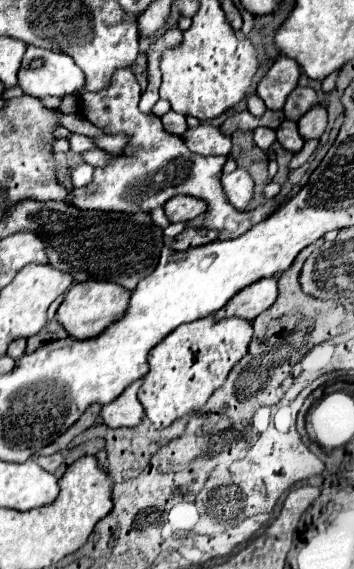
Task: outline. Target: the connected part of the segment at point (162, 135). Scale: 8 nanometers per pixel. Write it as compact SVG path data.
M128 68L124 72L116 72L116 76L112 78L112 84L104 92L92 92L92 94L86 92L84 96L80 96L78 112L84 118L88 118L94 126L106 130L108 134L116 134L116 132L128 134L130 142L120 154L116 154L116 160L108 168L94 170L92 184L78 190L74 188L76 192L74 206L134 214L134 212L152 212L154 208L158 208L158 202L166 202L178 194L194 196L206 202L206 212L202 214L202 228L216 230L218 240L226 240L226 238L236 238L244 234L254 224L264 220L266 212L276 209L278 205L287 202L300 191L301 187L296 185L284 201L278 202L275 198L271 198L264 206L252 210L250 216L240 214L240 212L246 212L254 196L252 176L244 168L236 168L232 174L222 176L222 166L226 162L224 156L200 156L190 152L180 136L168 134L164 130L158 116L144 116L138 110L138 100L140 100L140 86L132 70Z

